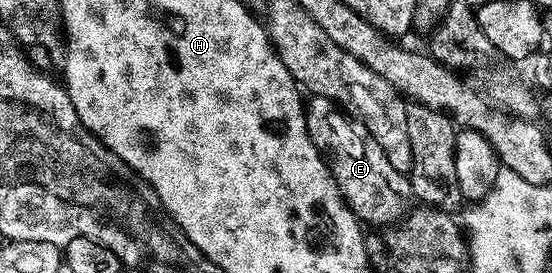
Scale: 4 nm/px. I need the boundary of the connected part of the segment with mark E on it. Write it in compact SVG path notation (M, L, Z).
M312 95L307 100L304 116L306 117L306 129L310 133L310 141L314 141L314 145L324 156L324 160L328 163L328 172L334 177L342 197L348 203L348 208L355 213L361 224L373 223L371 225L373 228L384 229L391 224L399 223L412 210L414 196L411 178L398 173L398 169L394 169L394 165L390 165L386 153L382 153L382 145L378 145L378 141L374 141L372 134L361 125L359 119L349 117L339 103L321 95Z

